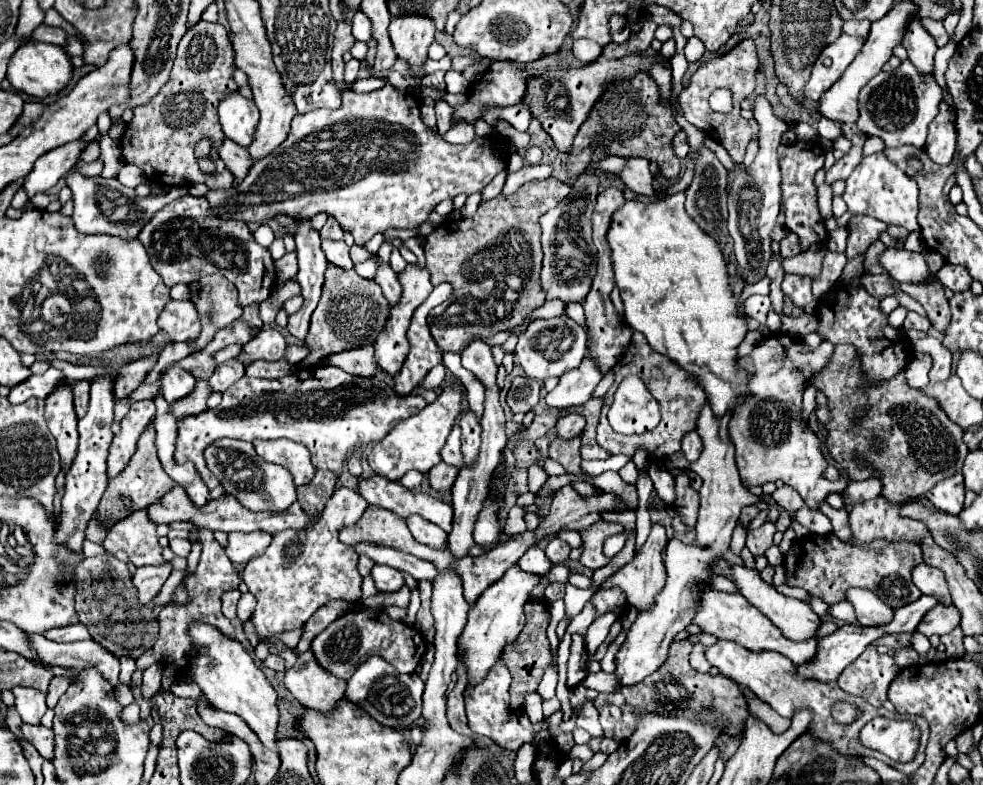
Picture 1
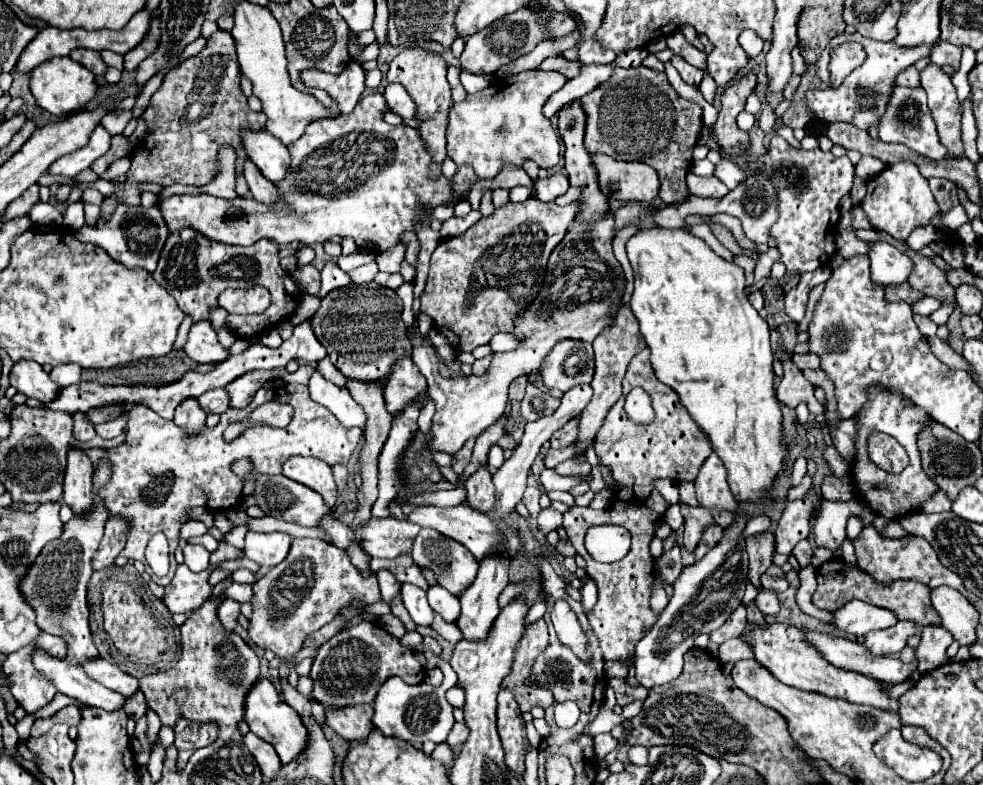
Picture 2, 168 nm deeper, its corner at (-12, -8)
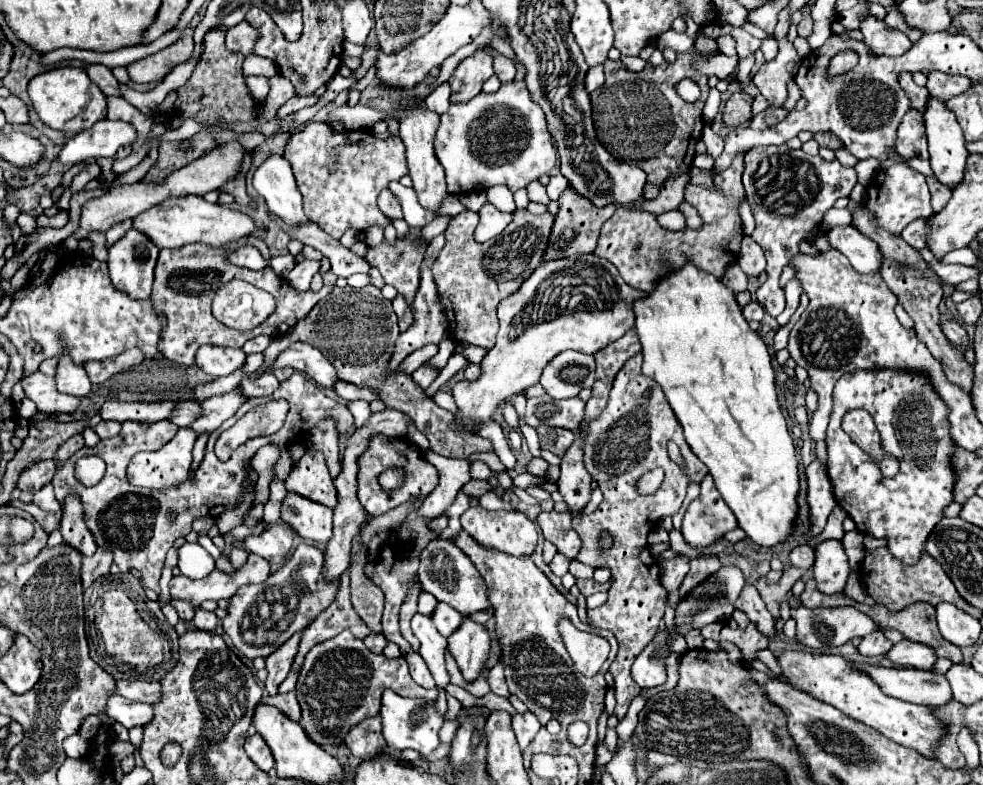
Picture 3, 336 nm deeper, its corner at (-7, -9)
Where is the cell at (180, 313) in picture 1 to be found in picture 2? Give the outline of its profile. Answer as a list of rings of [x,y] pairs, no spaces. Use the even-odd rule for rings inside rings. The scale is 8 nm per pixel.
[[[195,322],[189,330],[187,342],[183,346],[185,354],[203,364],[203,362],[223,362],[227,358],[227,350],[219,344],[215,330],[211,328],[211,322]]]

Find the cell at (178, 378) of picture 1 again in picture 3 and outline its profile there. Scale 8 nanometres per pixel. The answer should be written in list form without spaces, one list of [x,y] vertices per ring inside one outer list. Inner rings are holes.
[[[180,429],[176,437],[158,451],[138,453],[128,465],[128,481],[136,487],[164,491],[184,483],[192,463],[192,447],[196,435],[190,429]]]

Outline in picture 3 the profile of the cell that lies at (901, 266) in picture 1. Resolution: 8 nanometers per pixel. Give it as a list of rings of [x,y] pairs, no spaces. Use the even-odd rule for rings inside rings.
[[[844,225],[844,227],[832,227],[828,231],[828,243],[832,249],[840,251],[844,257],[848,257],[850,265],[860,273],[876,273],[880,267],[882,253],[878,251],[878,245],[862,235],[856,227]]]

